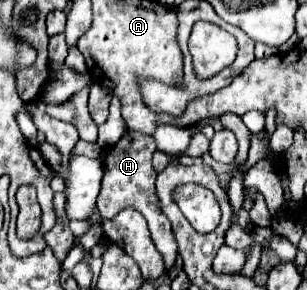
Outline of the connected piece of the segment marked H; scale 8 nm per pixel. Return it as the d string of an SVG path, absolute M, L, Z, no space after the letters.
M127 132L115 146L111 146L105 152L105 160L103 160L105 176L103 176L103 186L97 198L97 208L105 220L113 220L123 208L135 208L137 212L141 212L143 218L147 220L155 248L163 254L165 272L169 272L177 258L177 242L171 232L171 222L163 214L157 192L155 192L157 172L151 166L151 156L155 150L157 150L155 140L141 132Z

